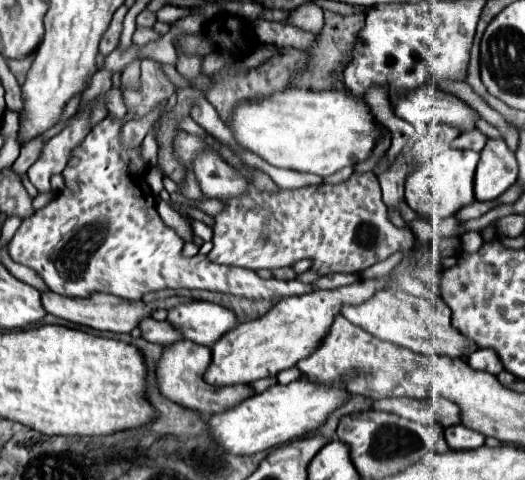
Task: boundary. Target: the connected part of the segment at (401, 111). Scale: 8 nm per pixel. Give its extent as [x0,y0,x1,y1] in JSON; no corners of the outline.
[390,86,476,130]

